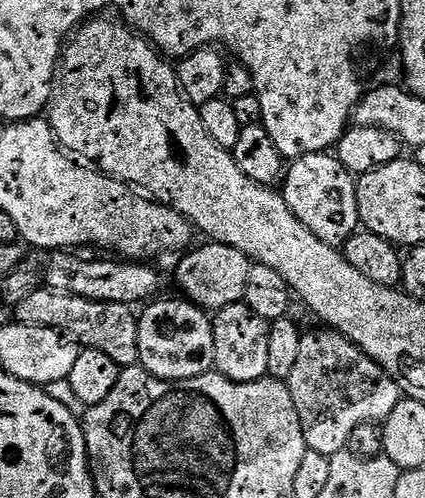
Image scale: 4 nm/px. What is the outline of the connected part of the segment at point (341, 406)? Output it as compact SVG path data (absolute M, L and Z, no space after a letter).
M321 329L325 331L309 331L297 343L297 356L293 359L293 364L289 367L289 376L287 382L289 392L291 393L291 401L295 401L295 409L299 413L299 421L303 425L303 437L305 438L305 446L310 452L313 451L317 455L325 455L324 457L332 457L338 455L339 452L346 450L350 446L349 443L353 439L353 434L360 427L365 427L368 423L377 423L376 425L384 424L385 419L391 417L391 411L395 409L395 405L399 405L399 401L403 397L401 386L397 384L393 378L382 369L375 360L367 354L363 349L359 349L359 345L351 342L346 335L332 329Z

